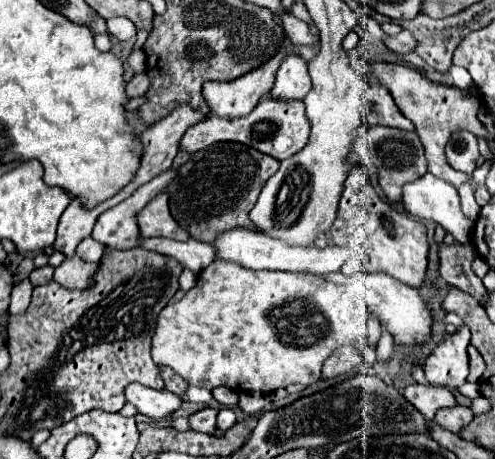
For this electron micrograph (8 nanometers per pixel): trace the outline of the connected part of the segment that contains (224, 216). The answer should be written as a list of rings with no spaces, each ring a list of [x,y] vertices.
[[[213,143],[191,155],[187,163],[177,169],[173,183],[167,187],[169,207],[173,219],[197,241],[209,241],[217,233],[235,225],[253,227],[249,211],[257,203],[257,197],[267,179],[277,171],[279,161],[253,147],[241,143]]]

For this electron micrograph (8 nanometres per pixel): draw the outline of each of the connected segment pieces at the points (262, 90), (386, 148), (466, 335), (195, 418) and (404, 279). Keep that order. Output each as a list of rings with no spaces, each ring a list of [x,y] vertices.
[[[285,39],[281,51],[269,59],[265,65],[261,65],[255,71],[249,71],[245,77],[229,81],[229,83],[205,83],[203,95],[209,103],[209,109],[213,115],[223,119],[237,119],[243,115],[249,115],[253,107],[259,103],[263,95],[269,95],[275,79],[275,71],[281,63],[281,59],[287,55],[289,39]]]
[[[373,125],[373,127],[369,127],[369,133],[367,133],[367,145],[369,145],[369,157],[379,169],[379,183],[391,201],[401,199],[401,187],[407,181],[413,181],[427,173],[425,151],[423,151],[421,139],[415,129],[413,131],[397,131],[395,127]]]
[[[463,325],[455,333],[445,335],[445,339],[431,351],[423,365],[425,377],[431,385],[447,385],[451,389],[457,389],[467,381],[469,341],[471,341],[469,327]]]
[[[205,407],[205,409],[197,411],[197,413],[193,413],[189,417],[191,429],[213,435],[213,431],[215,431],[215,415],[217,415],[217,409],[211,409],[211,407]]]
[[[351,151],[351,169],[345,179],[343,191],[343,209],[341,209],[341,227],[333,227],[329,231],[329,245],[333,247],[355,247],[355,235],[363,235],[361,247],[369,259],[369,271],[373,273],[387,273],[393,279],[409,285],[419,287],[425,277],[427,269],[427,227],[409,217],[407,213],[399,213],[387,201],[383,201],[375,187],[369,183],[357,153]]]

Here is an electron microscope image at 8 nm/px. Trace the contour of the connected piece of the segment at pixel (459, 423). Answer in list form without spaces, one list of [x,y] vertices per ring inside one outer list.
[[[455,405],[455,407],[443,407],[441,411],[437,411],[437,415],[433,417],[433,423],[441,425],[451,433],[459,433],[459,429],[465,427],[471,419],[473,419],[473,413],[469,407]]]

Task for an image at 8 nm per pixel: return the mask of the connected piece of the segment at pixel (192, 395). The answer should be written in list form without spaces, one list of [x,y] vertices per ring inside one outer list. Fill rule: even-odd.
[[[189,387],[185,391],[185,397],[181,397],[183,401],[193,401],[193,403],[209,403],[213,397],[211,397],[211,391],[209,389],[203,389],[203,387]]]

